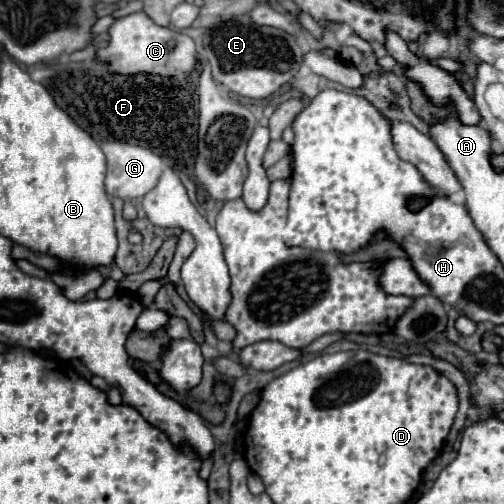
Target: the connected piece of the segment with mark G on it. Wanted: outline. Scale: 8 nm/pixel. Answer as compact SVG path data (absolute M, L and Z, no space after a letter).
M104 142L102 150L106 154L106 164L108 164L106 192L110 196L118 196L122 200L132 200L132 198L142 198L152 188L156 188L160 174L164 172L164 164L162 164L160 156L152 154L148 148L132 146L126 142Z

